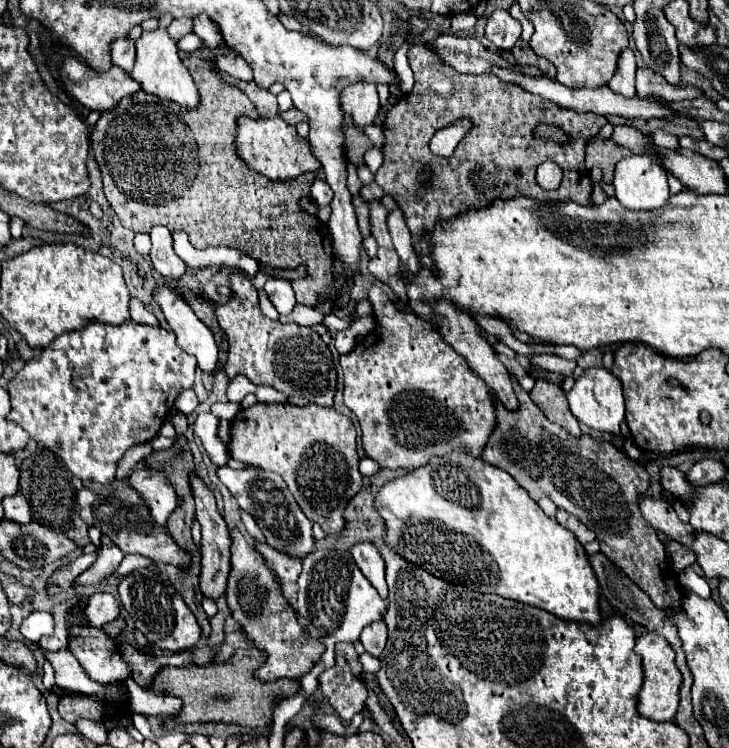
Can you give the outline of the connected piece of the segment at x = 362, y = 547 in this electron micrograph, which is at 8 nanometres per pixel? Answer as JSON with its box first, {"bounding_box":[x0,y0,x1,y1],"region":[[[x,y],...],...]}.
{"bounding_box":[350,541,386,599],"region":[[[364,541],[364,543],[356,543],[352,549],[350,549],[356,565],[360,567],[360,571],[366,575],[366,579],[376,587],[376,591],[386,599],[386,581],[384,581],[384,561],[382,561],[382,555],[378,553],[376,545],[370,543],[370,541]]]}

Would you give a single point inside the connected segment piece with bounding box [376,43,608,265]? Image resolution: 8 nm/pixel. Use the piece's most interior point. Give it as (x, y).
(475, 174)

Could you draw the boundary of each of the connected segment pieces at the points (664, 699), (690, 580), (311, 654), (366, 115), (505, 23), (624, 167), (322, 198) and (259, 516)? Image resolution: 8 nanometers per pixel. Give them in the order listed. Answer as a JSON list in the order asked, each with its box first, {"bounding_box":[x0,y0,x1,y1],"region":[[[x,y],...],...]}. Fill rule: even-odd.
[{"bounding_box":[634,633,682,721],"region":[[[644,633],[638,637],[634,651],[642,657],[642,667],[644,667],[644,685],[638,693],[638,711],[646,719],[672,721],[674,713],[678,711],[678,701],[680,701],[678,693],[680,693],[680,685],[682,685],[682,673],[676,665],[674,649],[668,645],[666,639],[662,639],[662,635]]]},{"bounding_box":[682,567,711,599],"region":[[[690,567],[682,571],[682,583],[686,583],[698,597],[702,597],[702,599],[710,599],[711,589],[708,583],[706,583],[700,575],[696,575]]]},{"bounding_box":[228,531,322,681],"region":[[[238,531],[230,533],[232,537],[232,571],[228,577],[228,605],[232,609],[232,617],[240,623],[242,631],[248,639],[256,643],[258,649],[268,653],[268,661],[258,669],[256,677],[262,681],[276,681],[282,677],[300,679],[300,675],[308,673],[314,661],[322,655],[322,643],[314,641],[298,623],[294,609],[288,605],[286,597],[274,573],[266,565],[264,557],[256,553]]]},{"bounding_box":[340,81,380,129],"region":[[[358,81],[358,83],[348,85],[342,91],[340,101],[342,101],[344,113],[350,115],[360,129],[370,125],[376,119],[376,113],[378,113],[378,107],[380,107],[376,85],[370,85],[366,81],[364,83]]]},{"bounding_box":[484,11,520,51],"region":[[[496,11],[486,19],[484,35],[492,45],[508,51],[520,39],[520,23],[508,11]]]},{"bounding_box":[614,155,670,211],"region":[[[630,155],[618,161],[614,189],[618,201],[632,211],[660,209],[670,197],[664,167],[648,155]]]},{"bounding_box":[310,179,332,205],"region":[[[316,179],[310,191],[310,197],[314,199],[316,205],[328,205],[332,201],[332,189],[324,179]]]},{"bounding_box":[216,465,314,557],"region":[[[228,465],[218,467],[216,471],[218,479],[228,487],[228,491],[236,497],[238,505],[242,511],[252,515],[262,529],[266,541],[270,547],[276,551],[288,553],[290,557],[306,557],[308,553],[314,551],[314,537],[312,537],[312,521],[306,519],[306,515],[300,511],[296,505],[290,489],[284,485],[284,481],[270,471],[258,469],[258,467],[248,467],[248,469],[232,469]]]}]

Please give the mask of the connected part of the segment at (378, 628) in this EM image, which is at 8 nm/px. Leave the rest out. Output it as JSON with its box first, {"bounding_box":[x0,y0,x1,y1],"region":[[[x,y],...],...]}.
{"bounding_box":[360,621,386,657],"region":[[[378,621],[378,623],[368,625],[368,627],[362,631],[360,641],[362,641],[364,649],[366,649],[372,657],[380,657],[380,653],[384,651],[384,645],[386,645],[386,623],[384,623],[384,621]]]}

